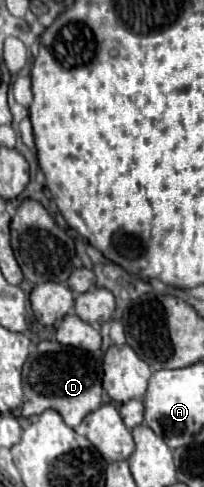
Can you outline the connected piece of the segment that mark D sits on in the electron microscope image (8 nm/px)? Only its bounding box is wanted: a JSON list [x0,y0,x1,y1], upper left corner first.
[23,340,103,428]

